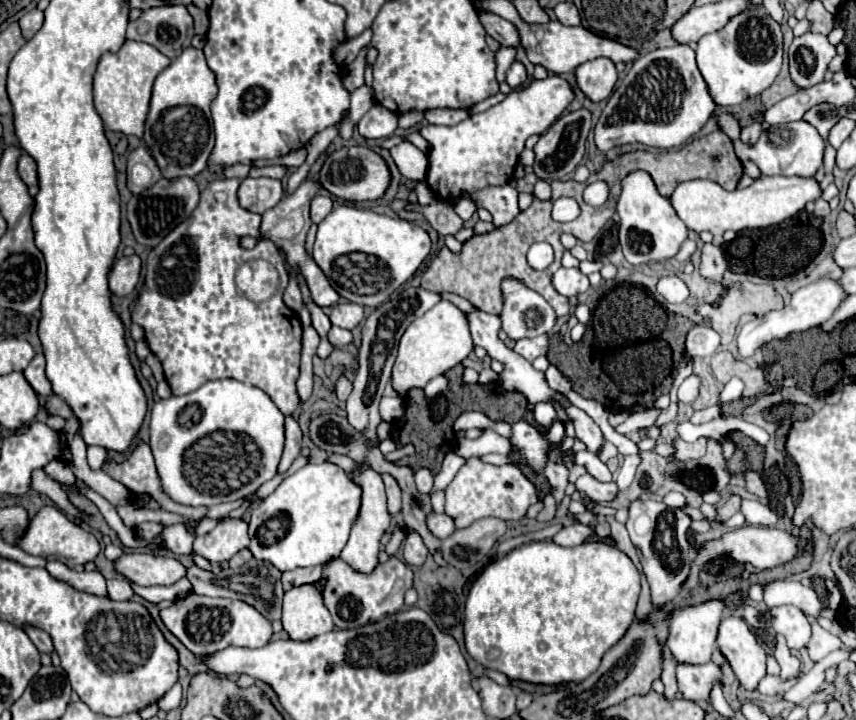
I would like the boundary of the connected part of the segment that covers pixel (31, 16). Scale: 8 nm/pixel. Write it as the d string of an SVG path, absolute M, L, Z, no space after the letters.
M31 9L27 11L21 19L19 19L19 27L25 39L31 39L39 29L41 29L41 21L43 21L43 11L39 9Z

